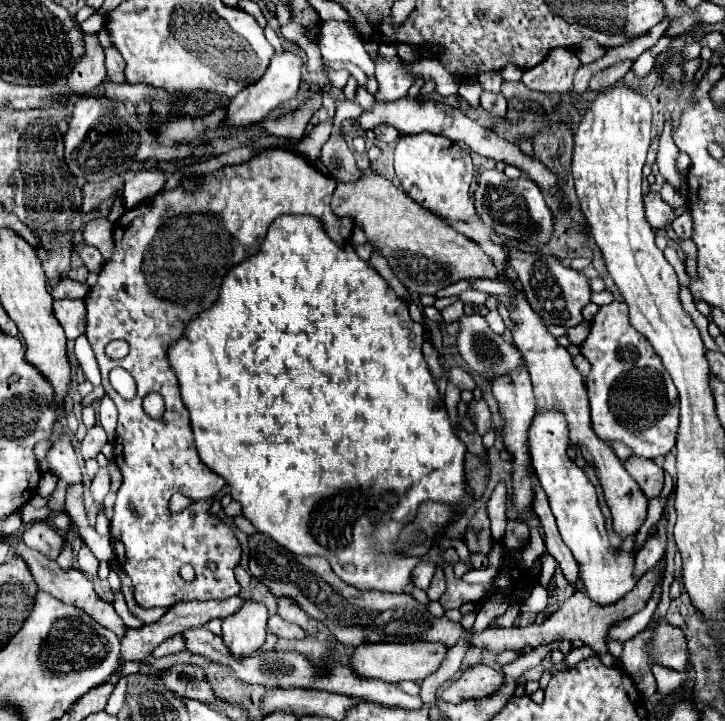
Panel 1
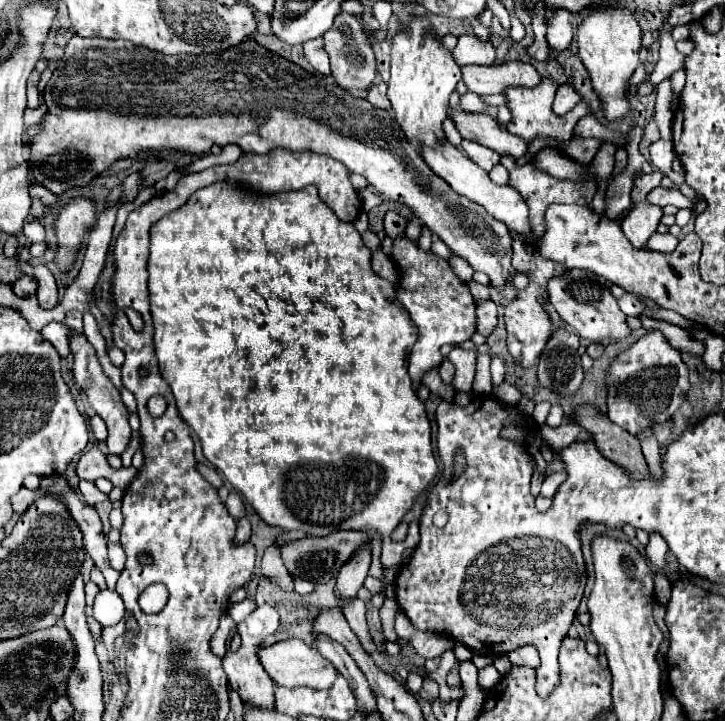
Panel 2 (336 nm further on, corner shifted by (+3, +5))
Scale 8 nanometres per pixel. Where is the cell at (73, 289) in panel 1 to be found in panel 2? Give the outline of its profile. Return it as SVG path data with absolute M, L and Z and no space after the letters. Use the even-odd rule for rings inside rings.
M24 275L24 277L16 279L12 289L14 289L14 293L18 297L30 297L30 295L34 295L38 291L38 281L32 275Z

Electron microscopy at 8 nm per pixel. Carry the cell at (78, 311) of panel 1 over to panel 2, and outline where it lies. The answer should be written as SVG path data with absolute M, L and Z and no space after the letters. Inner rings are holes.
M22 261L22 271L26 275L32 275L38 279L40 287L38 287L38 301L40 301L40 307L44 309L52 309L56 303L58 303L58 291L56 291L56 281L52 277L52 273L48 271L48 267L44 265L28 265L26 261Z

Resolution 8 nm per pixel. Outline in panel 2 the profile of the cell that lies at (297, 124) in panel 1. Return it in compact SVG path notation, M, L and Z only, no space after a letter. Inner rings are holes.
M340 11L334 17L332 27L322 35L322 39L324 39L324 49L330 57L332 75L334 75L336 83L342 89L360 89L360 91L364 91L374 83L374 77L376 77L374 53L372 53L372 47L368 47L368 43L364 43L364 35L360 35L360 21L358 21L356 15Z

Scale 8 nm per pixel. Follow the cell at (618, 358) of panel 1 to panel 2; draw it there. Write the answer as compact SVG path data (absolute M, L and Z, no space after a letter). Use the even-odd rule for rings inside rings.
M648 331L622 351L606 373L608 417L632 435L640 435L656 423L666 423L684 403L688 391L688 367L680 353L660 331Z

